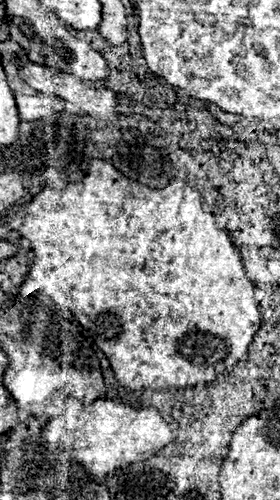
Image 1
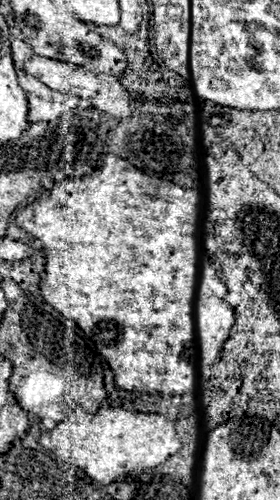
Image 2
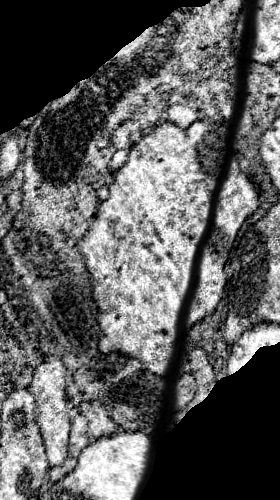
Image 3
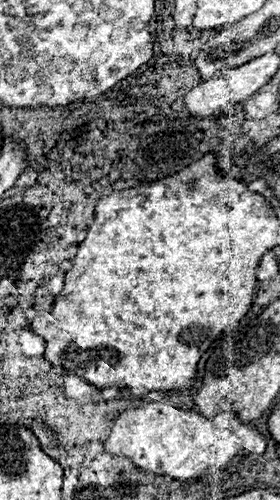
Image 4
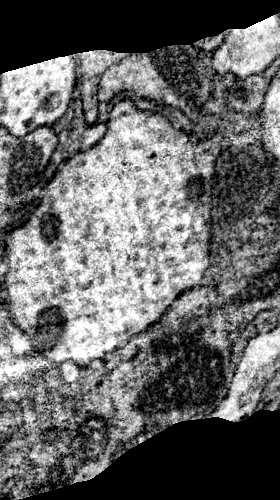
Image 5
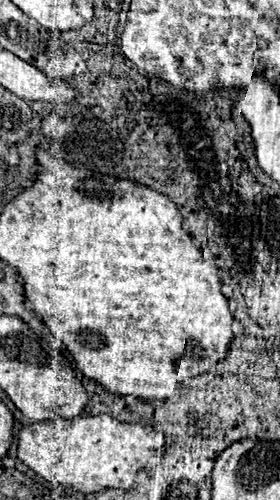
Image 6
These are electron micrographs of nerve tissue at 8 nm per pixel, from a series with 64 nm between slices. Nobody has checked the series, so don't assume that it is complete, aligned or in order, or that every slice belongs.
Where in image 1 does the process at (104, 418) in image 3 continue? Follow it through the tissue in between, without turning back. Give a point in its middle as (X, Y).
(31, 107)

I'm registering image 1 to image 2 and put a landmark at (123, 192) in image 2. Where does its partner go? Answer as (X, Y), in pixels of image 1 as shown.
(102, 196)

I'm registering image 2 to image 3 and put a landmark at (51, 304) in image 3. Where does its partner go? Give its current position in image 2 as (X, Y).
(171, 140)

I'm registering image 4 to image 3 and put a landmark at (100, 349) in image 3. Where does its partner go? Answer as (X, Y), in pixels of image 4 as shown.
(195, 158)

